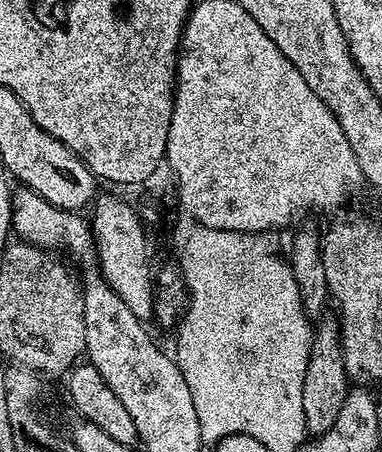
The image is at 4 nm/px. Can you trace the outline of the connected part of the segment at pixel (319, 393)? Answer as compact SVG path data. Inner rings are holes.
M322 318L314 326L310 336L307 370L303 377L302 404L306 432L312 436L322 435L334 427L346 393L349 378L342 355L340 322L336 319Z

